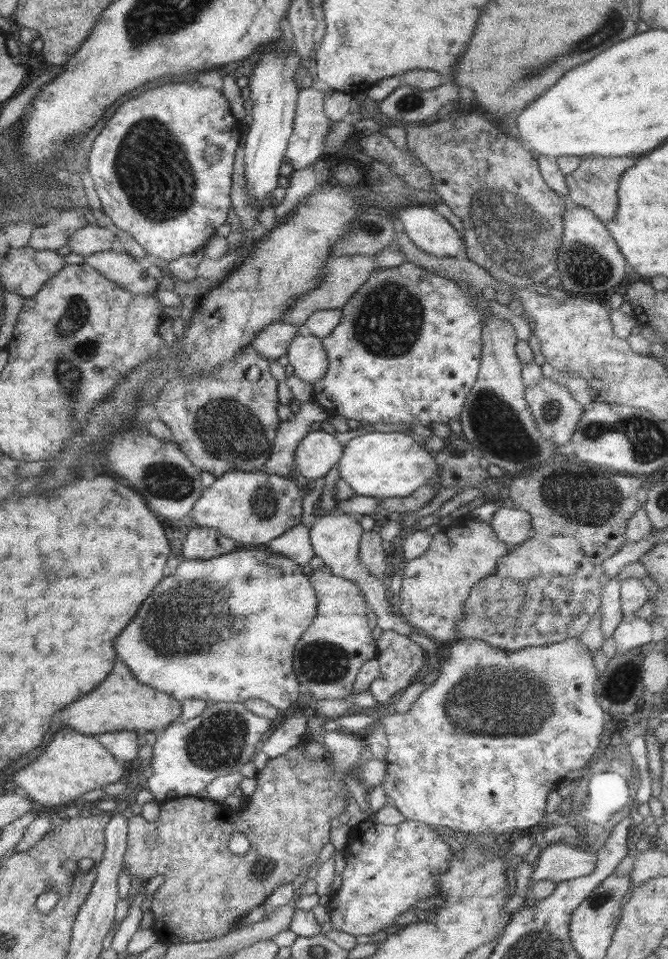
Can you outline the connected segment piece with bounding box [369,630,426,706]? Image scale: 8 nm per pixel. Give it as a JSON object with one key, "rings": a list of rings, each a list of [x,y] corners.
{"rings":[[[386,630],[377,640],[377,659],[381,674],[370,685],[370,692],[379,705],[387,705],[413,682],[413,677],[424,664],[426,652],[407,636],[394,630]]]}

